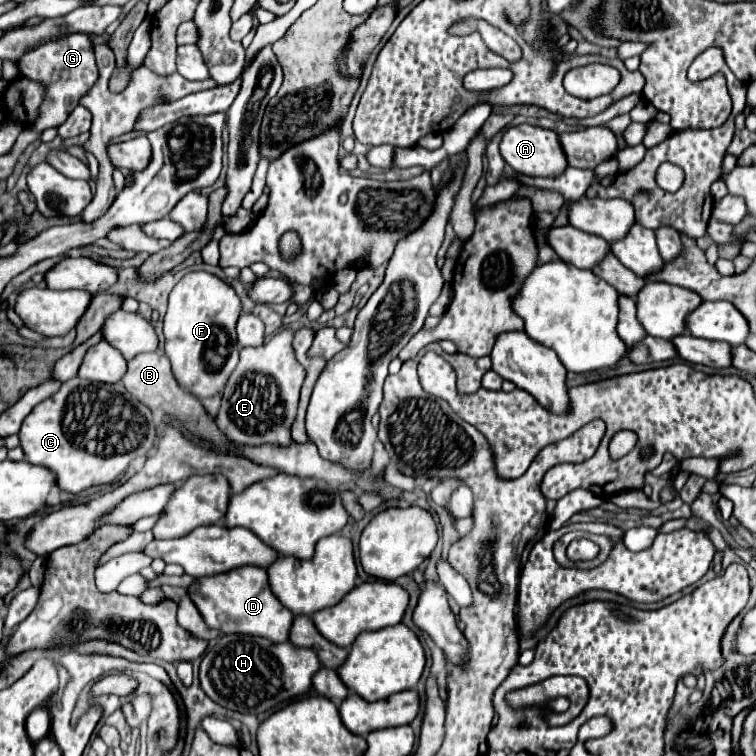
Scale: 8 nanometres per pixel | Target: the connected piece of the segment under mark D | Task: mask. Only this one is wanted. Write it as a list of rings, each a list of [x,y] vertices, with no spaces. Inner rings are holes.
[[[245,566],[235,568],[233,572],[225,572],[221,576],[199,578],[189,588],[189,598],[199,608],[205,624],[209,628],[221,630],[223,634],[235,632],[235,634],[263,636],[273,640],[275,644],[289,640],[289,628],[293,626],[293,612],[289,612],[283,604],[279,604],[277,596],[273,596],[265,568]]]

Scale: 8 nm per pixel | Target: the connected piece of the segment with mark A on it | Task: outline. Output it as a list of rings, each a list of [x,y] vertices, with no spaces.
[[[521,124],[521,126],[513,126],[503,134],[501,140],[501,154],[505,158],[505,162],[517,170],[519,174],[525,176],[541,176],[541,178],[557,178],[567,170],[567,156],[561,148],[559,136],[553,130],[547,128],[539,128],[539,126],[529,126],[529,124]]]

